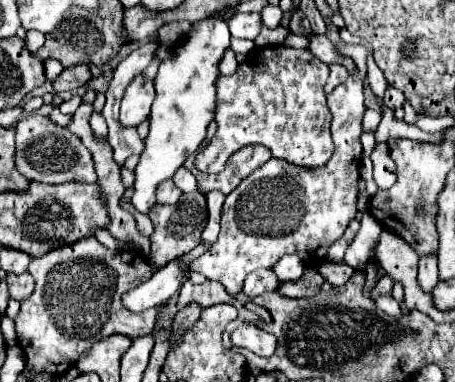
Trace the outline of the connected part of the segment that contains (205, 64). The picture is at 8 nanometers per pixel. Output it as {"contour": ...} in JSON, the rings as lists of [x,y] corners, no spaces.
{"contour":[[[205,19],[193,25],[185,41],[179,41],[173,57],[163,61],[155,77],[155,101],[151,107],[151,127],[145,139],[141,161],[135,167],[135,193],[131,205],[149,215],[151,207],[157,205],[155,189],[161,181],[173,177],[183,161],[195,153],[205,139],[207,125],[215,113],[215,79],[219,77],[219,61],[229,47],[229,27],[219,19]]]}

